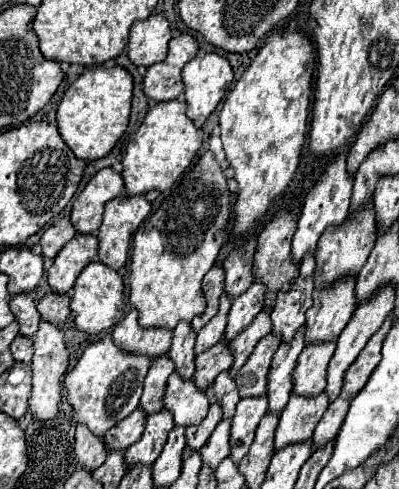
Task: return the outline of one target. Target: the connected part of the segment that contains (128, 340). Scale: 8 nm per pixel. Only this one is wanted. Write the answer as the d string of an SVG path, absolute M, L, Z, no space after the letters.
M131 309L113 329L115 343L125 351L145 353L145 355L159 355L167 353L171 347L171 329L165 327L149 327L143 329L137 323L137 311Z

